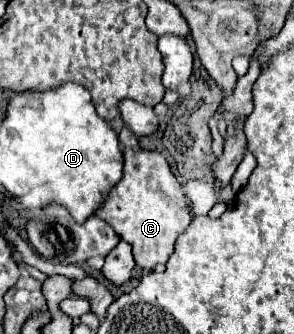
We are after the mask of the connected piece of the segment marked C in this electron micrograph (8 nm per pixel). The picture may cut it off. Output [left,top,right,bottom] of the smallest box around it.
[95,148,191,270]

